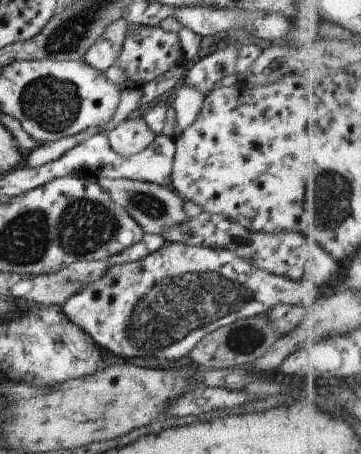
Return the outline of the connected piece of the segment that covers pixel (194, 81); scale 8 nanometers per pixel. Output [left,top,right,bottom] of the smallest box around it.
[181,42,237,96]

